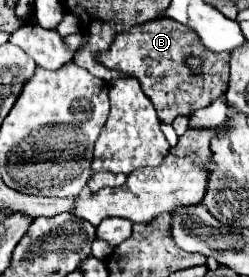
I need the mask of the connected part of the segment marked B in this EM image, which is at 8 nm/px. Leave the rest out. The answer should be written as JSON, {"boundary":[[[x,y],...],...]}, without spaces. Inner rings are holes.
{"boundary":[[[170,18],[136,24],[132,30],[118,34],[114,44],[104,54],[100,54],[98,60],[102,60],[102,64],[108,68],[116,68],[124,74],[136,76],[140,86],[144,86],[144,94],[154,102],[158,118],[166,124],[172,124],[172,120],[180,114],[190,116],[194,110],[206,108],[214,98],[222,96],[228,86],[230,54],[212,56],[212,52],[204,50],[194,30]],[[190,56],[202,58],[200,62],[210,62],[210,72],[192,74],[190,66],[186,66],[186,60]]]}

